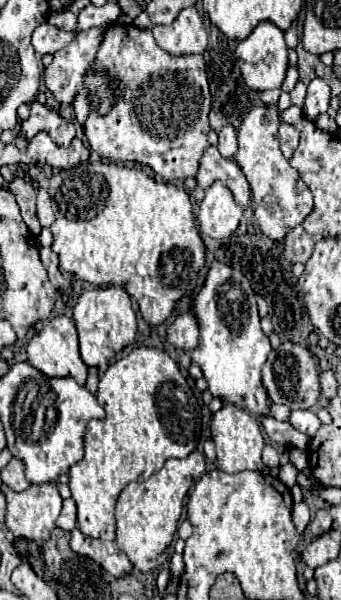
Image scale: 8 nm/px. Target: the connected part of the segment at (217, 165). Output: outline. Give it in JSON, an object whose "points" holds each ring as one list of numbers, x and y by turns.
{"points":[[208,147,200,159,200,169,196,181,202,189,208,189,214,181,224,183,232,193,238,205,250,205,250,185,238,167,236,161,224,159,216,147]]}

